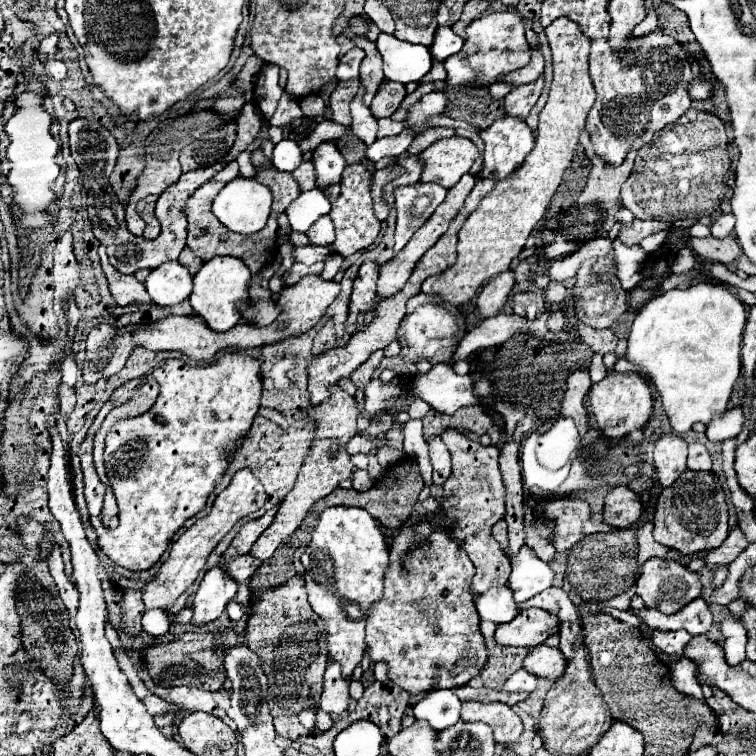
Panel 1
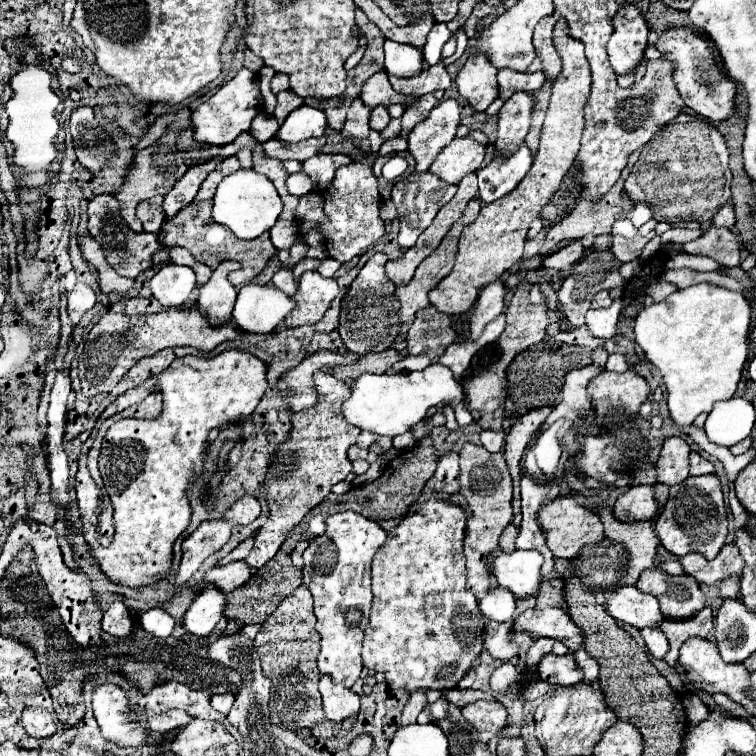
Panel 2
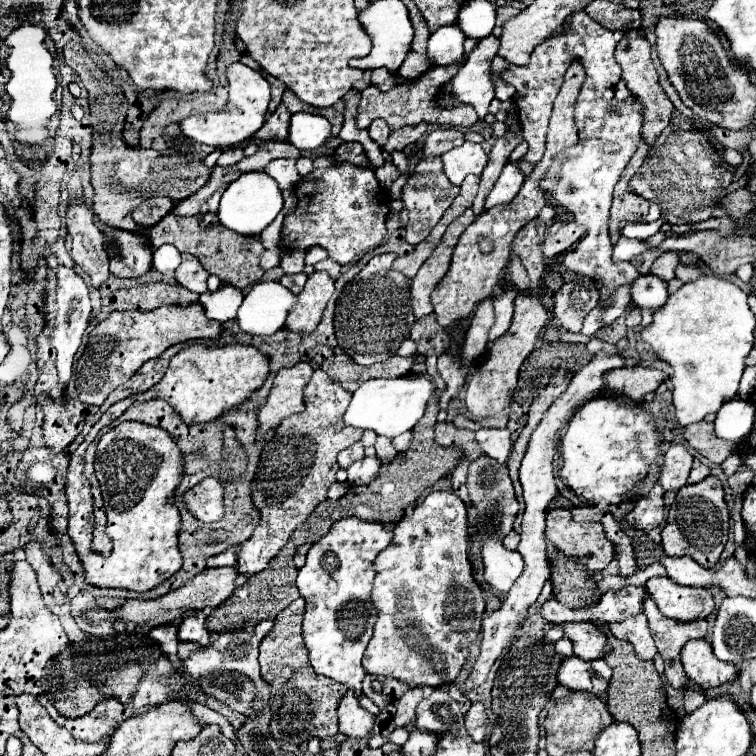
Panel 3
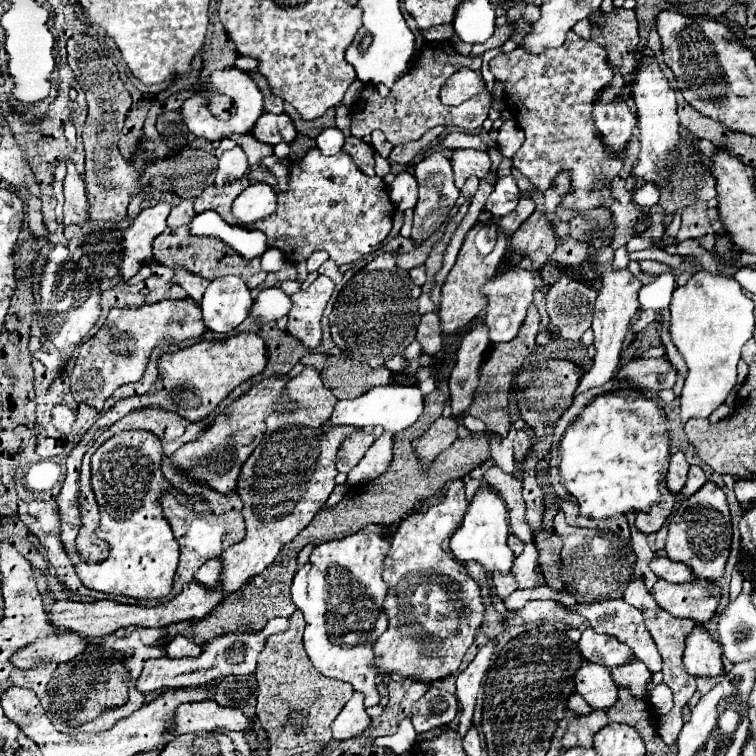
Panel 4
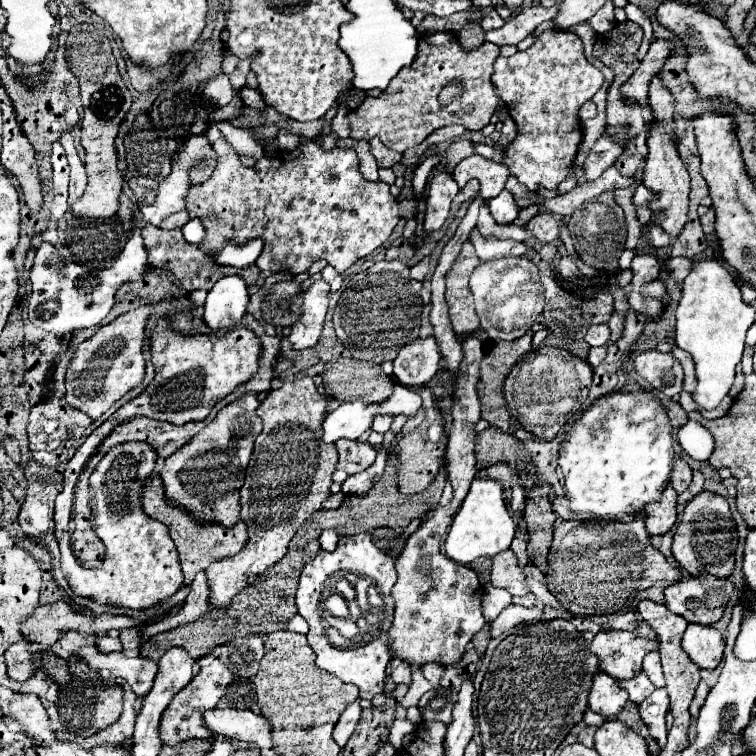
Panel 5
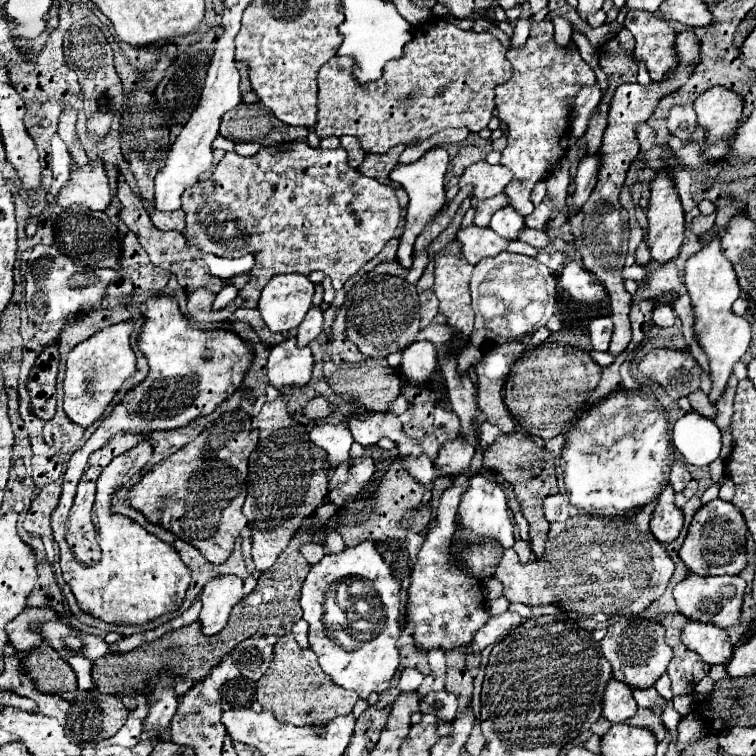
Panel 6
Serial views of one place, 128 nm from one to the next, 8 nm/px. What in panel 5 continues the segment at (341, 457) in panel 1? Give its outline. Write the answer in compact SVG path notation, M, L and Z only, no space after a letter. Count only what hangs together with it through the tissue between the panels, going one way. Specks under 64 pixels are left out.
M310 376L286 380L280 388L270 390L264 402L258 408L260 418L264 422L264 430L256 438L254 452L250 464L246 468L244 486L240 488L240 518L248 526L248 544L242 552L234 556L226 556L218 562L212 562L206 570L208 584L210 584L210 604L226 608L230 600L248 586L248 576L262 574L270 564L278 562L288 548L288 542L296 534L296 530L312 516L312 512L322 508L322 502L330 496L332 486L332 472L338 462L338 452L334 444L326 444L322 440L322 422L328 412L328 400L318 392Z

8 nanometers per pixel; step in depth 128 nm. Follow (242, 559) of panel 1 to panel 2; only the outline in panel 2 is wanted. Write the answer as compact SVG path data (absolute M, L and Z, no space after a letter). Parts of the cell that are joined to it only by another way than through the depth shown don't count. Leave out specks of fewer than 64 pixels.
M230 562L230 564L216 566L210 572L206 572L204 580L200 582L200 586L196 590L202 590L204 586L214 584L214 586L222 588L222 592L232 592L232 590L240 588L242 584L246 584L250 576L252 576L252 570L246 562Z

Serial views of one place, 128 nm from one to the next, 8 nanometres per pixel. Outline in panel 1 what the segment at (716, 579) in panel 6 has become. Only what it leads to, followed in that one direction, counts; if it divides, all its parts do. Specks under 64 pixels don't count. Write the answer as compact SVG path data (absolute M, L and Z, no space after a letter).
M646 560L642 566L642 574L636 580L636 594L644 600L644 604L648 608L656 608L662 614L674 614L680 608L684 608L688 602L692 602L694 598L700 596L702 584L696 572L692 572L690 568L682 566L680 562L668 560L668 562L654 562L654 560Z

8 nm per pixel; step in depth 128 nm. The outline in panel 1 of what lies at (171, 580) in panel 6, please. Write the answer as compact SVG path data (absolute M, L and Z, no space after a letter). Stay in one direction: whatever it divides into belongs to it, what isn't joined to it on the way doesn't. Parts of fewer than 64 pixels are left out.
M224 354L216 362L204 366L170 358L166 364L156 368L156 380L160 384L156 404L146 414L132 420L120 420L120 424L112 426L106 436L104 466L118 502L120 522L112 530L98 522L96 534L102 552L114 564L128 570L146 570L154 566L178 528L206 506L208 496L230 464L232 450L238 450L240 440L252 428L262 392L258 368L258 360L246 354Z

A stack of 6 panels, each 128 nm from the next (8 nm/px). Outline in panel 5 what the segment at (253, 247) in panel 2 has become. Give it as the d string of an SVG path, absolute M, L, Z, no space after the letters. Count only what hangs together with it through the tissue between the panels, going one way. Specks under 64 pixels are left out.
M146 226L142 236L144 236L144 244L148 248L148 262L150 262L150 266L156 266L156 268L172 272L180 280L180 284L182 284L182 288L186 292L192 292L192 290L198 290L198 288L208 290L208 288L212 288L212 284L216 284L216 280L220 280L220 276L236 274L248 286L254 286L256 280L260 278L260 268L256 264L252 264L248 268L234 268L234 266L216 264L216 260L210 254L206 254L202 250L202 246L188 244L184 240L184 236L182 236L182 230L162 230L162 228L156 228L156 226Z

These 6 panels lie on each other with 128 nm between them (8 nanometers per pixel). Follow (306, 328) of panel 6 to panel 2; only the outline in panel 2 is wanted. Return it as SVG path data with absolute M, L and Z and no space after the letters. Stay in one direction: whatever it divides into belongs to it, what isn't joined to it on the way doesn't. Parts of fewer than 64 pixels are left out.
M304 272L300 276L298 290L292 296L296 308L288 318L284 318L284 326L296 328L306 324L316 324L324 316L336 294L338 294L338 284L334 278L324 278L318 272Z

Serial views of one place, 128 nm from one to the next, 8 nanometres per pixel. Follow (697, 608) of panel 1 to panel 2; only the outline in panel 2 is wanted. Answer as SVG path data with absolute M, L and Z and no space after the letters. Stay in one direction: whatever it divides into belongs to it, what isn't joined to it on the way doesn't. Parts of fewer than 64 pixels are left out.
M620 586L606 594L608 614L636 628L660 628L666 620L658 608L658 600L640 592L636 586Z

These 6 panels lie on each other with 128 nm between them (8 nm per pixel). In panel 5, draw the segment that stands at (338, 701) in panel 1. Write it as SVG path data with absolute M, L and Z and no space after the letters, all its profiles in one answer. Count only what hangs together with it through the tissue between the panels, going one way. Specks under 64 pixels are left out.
M356 698L354 704L348 706L348 708L340 714L340 718L338 718L338 722L336 722L336 728L334 728L334 740L336 740L336 744L338 744L340 748L342 748L342 746L348 742L348 738L354 734L356 724L358 724L358 720L360 720L360 714L362 714L360 698Z

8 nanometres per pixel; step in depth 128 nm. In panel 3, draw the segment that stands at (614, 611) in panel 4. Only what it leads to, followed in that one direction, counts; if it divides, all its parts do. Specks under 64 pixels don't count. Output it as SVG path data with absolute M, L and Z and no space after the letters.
M636 616L634 620L624 620L624 622L612 622L610 630L616 638L630 640L640 658L652 660L656 656L656 646L644 616Z

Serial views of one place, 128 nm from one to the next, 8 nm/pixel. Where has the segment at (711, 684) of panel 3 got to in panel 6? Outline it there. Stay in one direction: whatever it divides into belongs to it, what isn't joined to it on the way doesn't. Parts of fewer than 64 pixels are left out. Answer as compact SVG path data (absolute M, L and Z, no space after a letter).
M688 622L682 630L682 640L686 648L696 652L704 664L728 664L732 658L734 646L728 642L726 630L704 624L704 622Z

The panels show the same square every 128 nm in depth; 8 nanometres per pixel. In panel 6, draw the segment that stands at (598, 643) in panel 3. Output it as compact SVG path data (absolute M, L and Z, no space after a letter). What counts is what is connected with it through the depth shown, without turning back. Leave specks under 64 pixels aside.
M634 618L634 620L620 620L608 626L606 636L600 642L602 654L612 664L612 678L638 688L654 686L660 674L666 672L668 660L672 658L672 650L664 642L664 628L654 620Z

